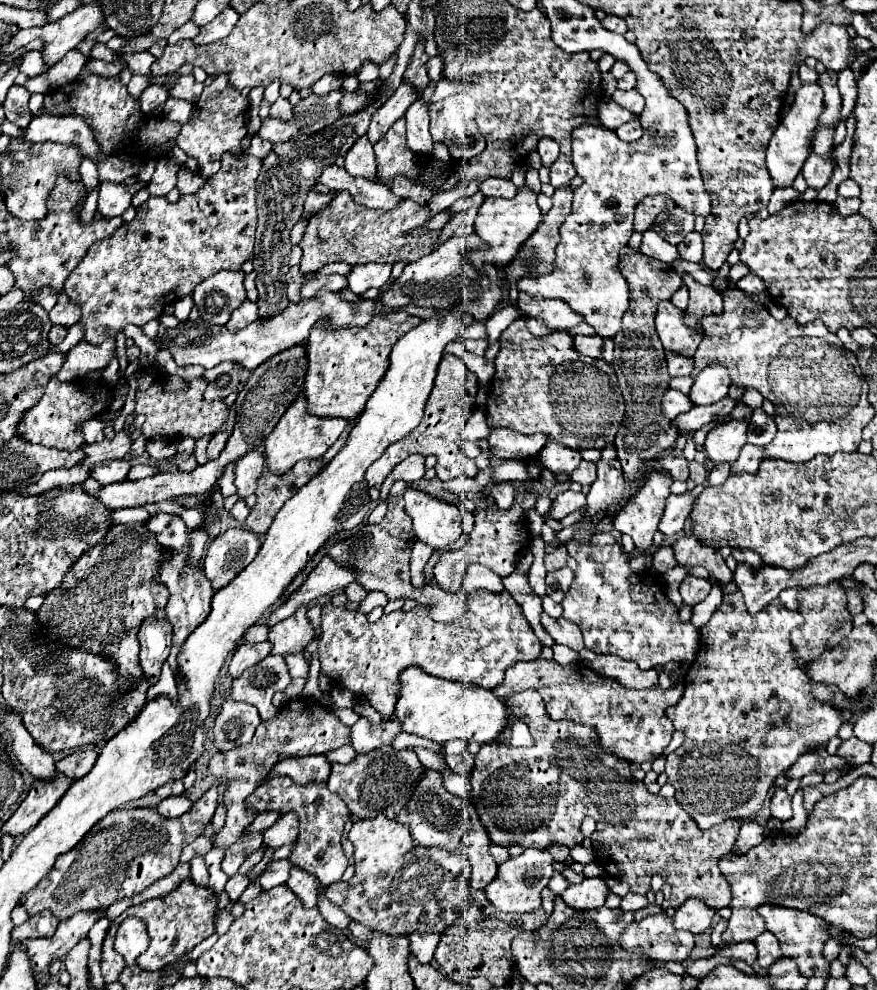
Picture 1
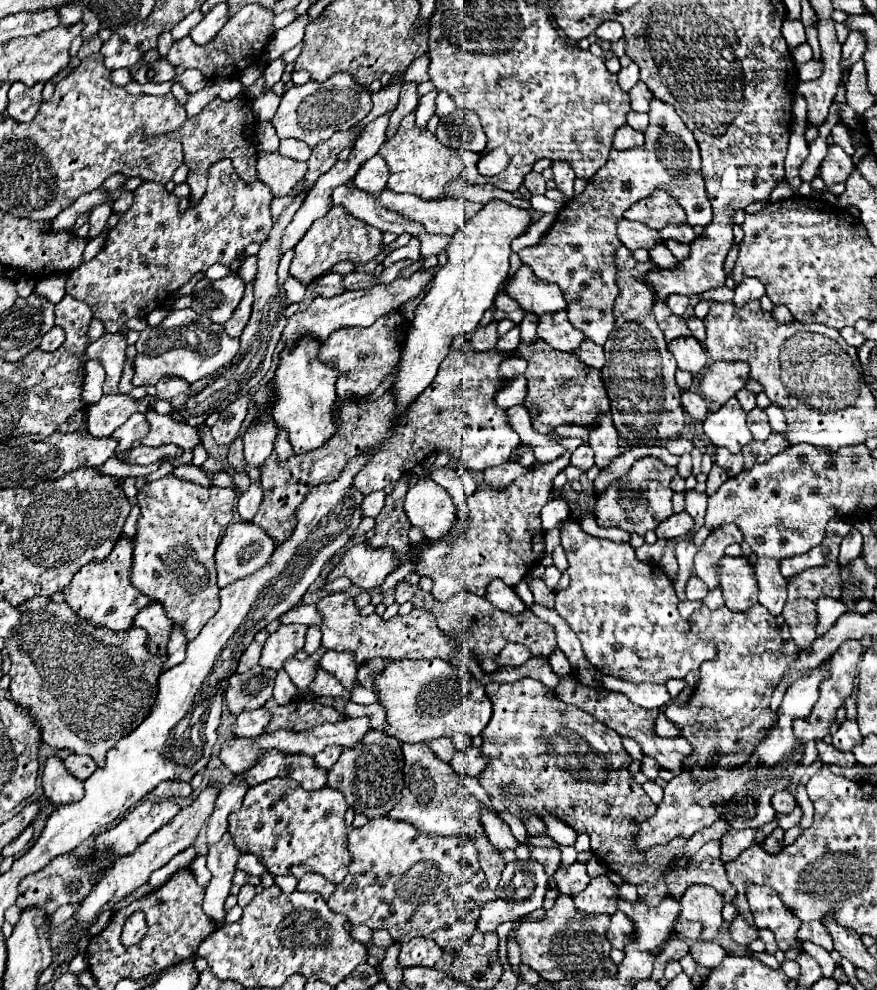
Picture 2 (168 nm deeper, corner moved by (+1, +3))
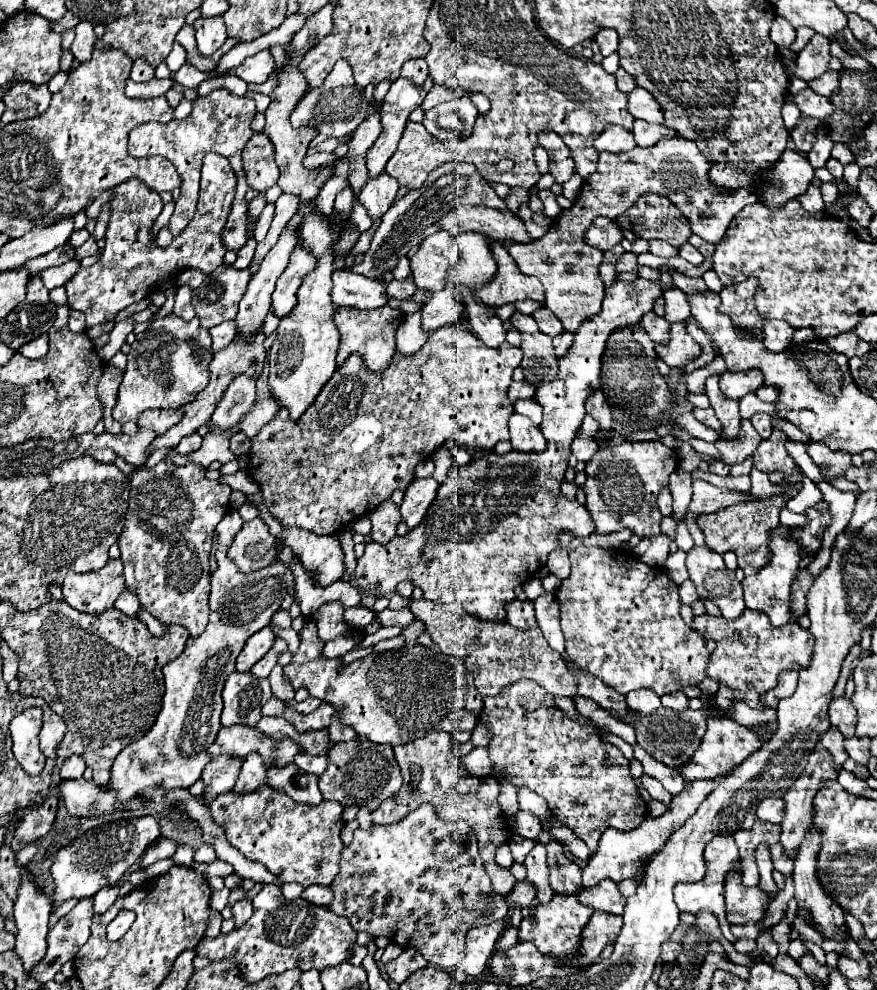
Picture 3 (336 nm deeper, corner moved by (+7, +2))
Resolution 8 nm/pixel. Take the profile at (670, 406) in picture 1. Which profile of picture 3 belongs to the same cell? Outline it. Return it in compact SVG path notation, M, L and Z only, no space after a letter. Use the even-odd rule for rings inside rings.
M694 408L692 410L694 412L694 416L704 424L704 426L708 426L708 428L712 428L712 430L716 430L718 434L722 432L722 424L720 424L720 420L716 418L716 414L714 414L714 410L712 408L706 408L706 410L700 410L700 408Z

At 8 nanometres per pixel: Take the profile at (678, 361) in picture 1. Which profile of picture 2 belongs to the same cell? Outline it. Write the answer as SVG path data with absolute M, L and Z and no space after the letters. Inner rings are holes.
M694 337L670 341L668 351L674 355L678 369L682 369L682 371L690 371L692 375L696 375L706 367L706 361L708 361L706 351L700 345L700 341L696 341Z

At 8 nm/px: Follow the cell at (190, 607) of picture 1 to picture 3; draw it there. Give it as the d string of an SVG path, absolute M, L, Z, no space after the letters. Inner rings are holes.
M160 460L154 468L136 468L130 474L130 506L124 522L124 530L118 538L122 552L126 588L138 594L140 604L164 626L180 624L190 630L190 640L200 636L208 624L208 594L210 594L210 570L208 556L212 536L218 522L230 510L230 486L212 482L206 478L206 468L200 464L178 466L172 460Z

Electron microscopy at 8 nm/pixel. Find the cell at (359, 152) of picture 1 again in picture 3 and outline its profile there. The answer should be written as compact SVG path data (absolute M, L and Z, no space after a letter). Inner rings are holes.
M380 174L378 178L368 178L364 190L360 192L360 202L366 206L368 216L378 222L382 214L392 206L396 192L398 192L398 182L390 178L388 174Z

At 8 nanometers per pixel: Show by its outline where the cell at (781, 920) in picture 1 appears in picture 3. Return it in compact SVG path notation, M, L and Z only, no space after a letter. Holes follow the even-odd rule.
M726 876L726 920L730 924L746 924L764 918L764 892L754 886L746 888L740 876Z

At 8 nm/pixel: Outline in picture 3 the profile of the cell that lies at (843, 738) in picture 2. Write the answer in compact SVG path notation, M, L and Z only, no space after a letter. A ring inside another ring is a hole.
M848 698L832 700L832 704L830 704L830 724L832 724L832 728L842 730L842 734L846 738L850 738L850 736L854 736L856 722L858 722L858 716L856 716L854 704Z

